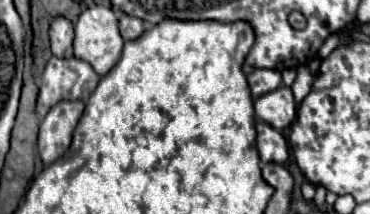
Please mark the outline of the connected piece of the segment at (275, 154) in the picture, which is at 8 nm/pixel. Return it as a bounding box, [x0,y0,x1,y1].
[257,123,289,163]

